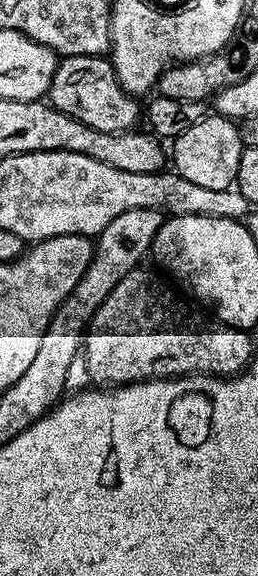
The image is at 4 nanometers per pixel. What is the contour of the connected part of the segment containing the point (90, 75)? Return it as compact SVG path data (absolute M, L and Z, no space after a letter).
M106 55L62 57L55 65L46 99L52 108L77 118L77 122L85 122L85 126L93 126L93 130L129 132L141 120L140 101L121 86Z

